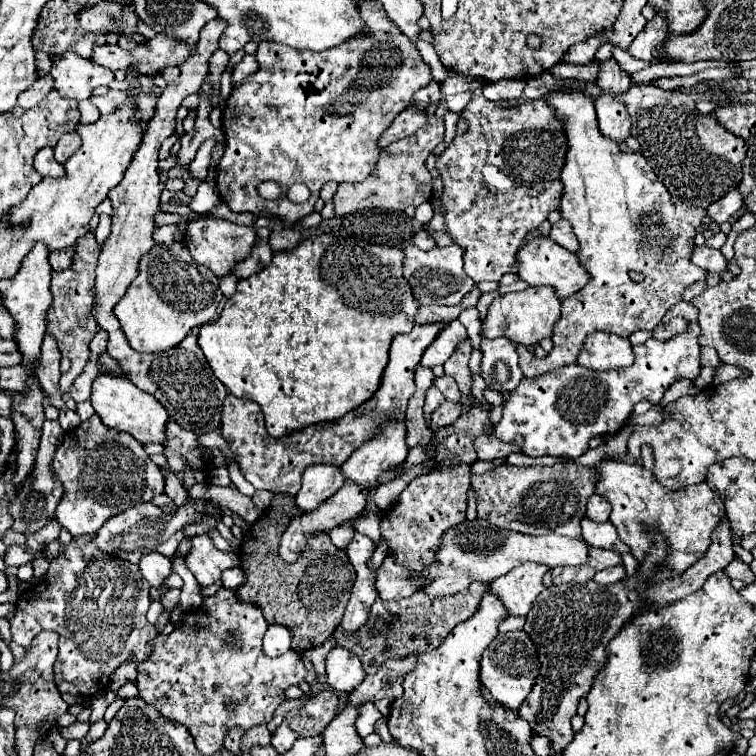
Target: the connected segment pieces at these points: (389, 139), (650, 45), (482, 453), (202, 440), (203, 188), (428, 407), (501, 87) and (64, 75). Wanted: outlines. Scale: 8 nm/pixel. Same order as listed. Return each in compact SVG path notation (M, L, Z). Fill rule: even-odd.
M408 107L408 109L404 109L394 119L394 123L382 133L380 147L388 147L390 143L394 143L398 139L410 137L414 131L418 131L422 125L426 125L426 121L428 121L428 115L426 115L424 109L420 109L420 107Z
M656 13L652 21L646 23L646 27L642 29L642 33L638 33L638 37L630 43L628 53L636 59L642 61L652 61L656 59L656 49L662 45L662 41L668 35L668 25L666 25L666 13Z
M486 435L476 439L476 453L480 461L494 461L494 459L506 459L510 453L518 453L518 443L502 443L496 435Z
M216 431L198 435L198 443L204 445L204 447L220 447L220 449L226 449L226 441L224 441Z
M202 183L198 187L198 193L192 197L192 201L188 203L188 207L192 211L198 211L198 213L210 213L218 203L222 203L222 199L218 197L218 191L212 183Z
M430 387L428 393L426 393L426 403L424 403L424 415L430 417L440 405L444 403L444 397L442 393L436 389L436 387Z
M496 81L494 85L484 85L484 97L490 101L518 99L526 87L526 81Z
M74 51L56 57L50 75L56 81L54 89L58 89L62 97L70 97L76 101L88 99L92 95L92 89L108 85L114 79L114 73L110 73L110 69L94 65L94 61L82 59Z

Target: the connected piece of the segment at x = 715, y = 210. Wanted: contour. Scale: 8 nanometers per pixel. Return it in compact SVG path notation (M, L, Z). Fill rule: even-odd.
M732 189L730 193L726 193L726 197L714 201L714 205L708 207L708 217L716 223L724 223L730 221L740 207L742 207L742 195L738 189Z

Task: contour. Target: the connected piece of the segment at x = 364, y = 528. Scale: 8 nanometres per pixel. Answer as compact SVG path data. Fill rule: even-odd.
M370 511L370 513L366 513L364 517L360 517L360 519L354 523L354 527L356 527L358 531L362 531L364 535L370 535L370 539L374 539L374 541L380 539L380 529L378 529L378 525L380 525L378 511Z

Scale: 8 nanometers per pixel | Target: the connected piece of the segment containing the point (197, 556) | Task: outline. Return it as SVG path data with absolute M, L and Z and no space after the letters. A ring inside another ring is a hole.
M208 533L188 537L190 539L190 553L186 555L186 567L192 571L196 581L206 587L216 581L220 581L220 575L224 569L236 567L238 559L232 553L218 551L214 547L214 541Z

